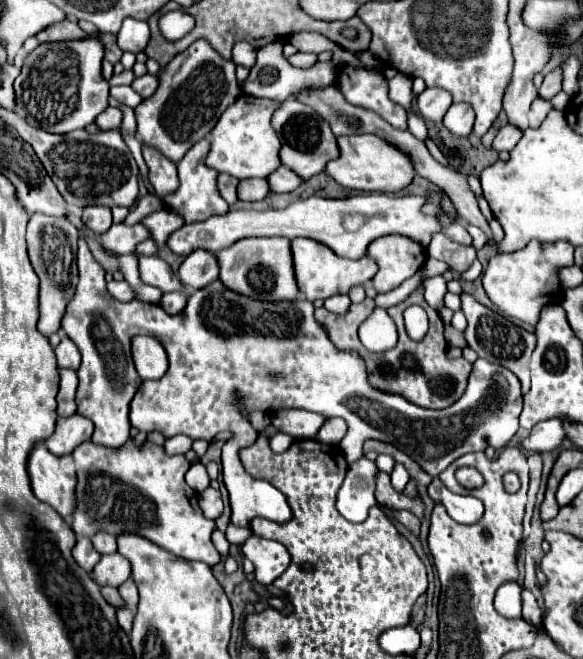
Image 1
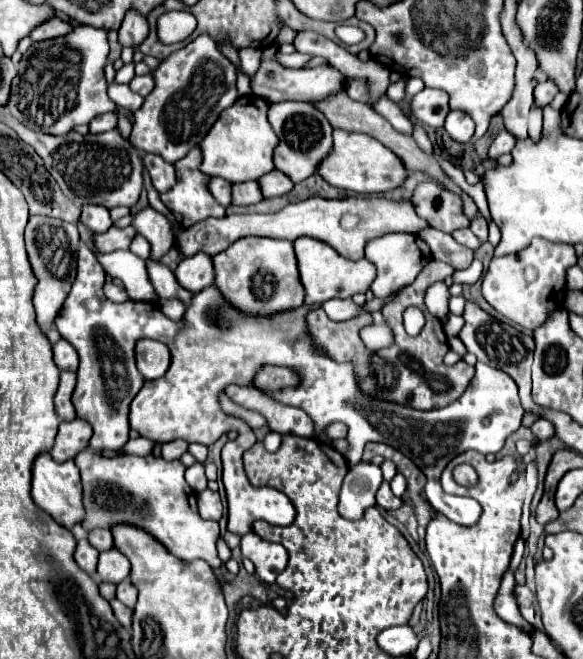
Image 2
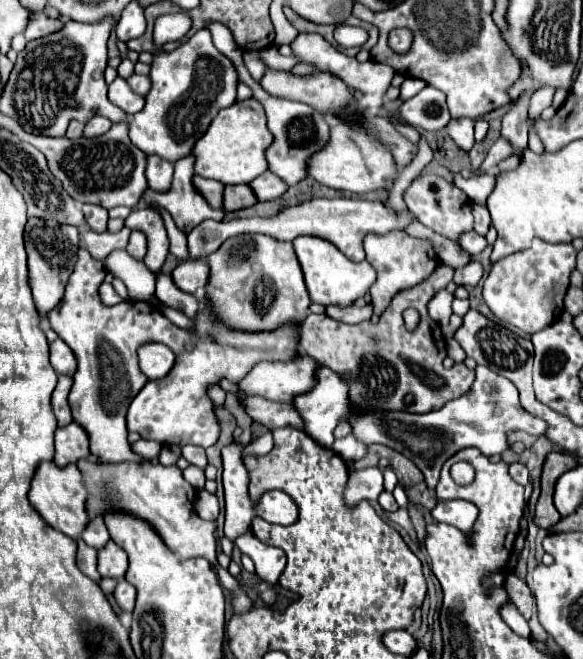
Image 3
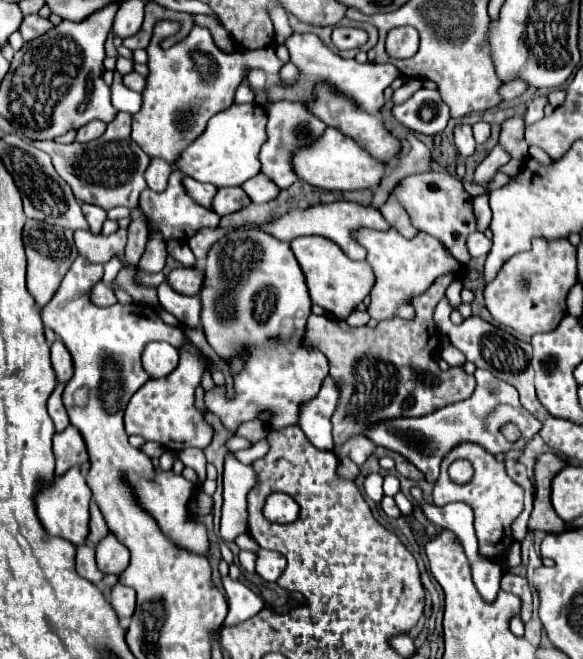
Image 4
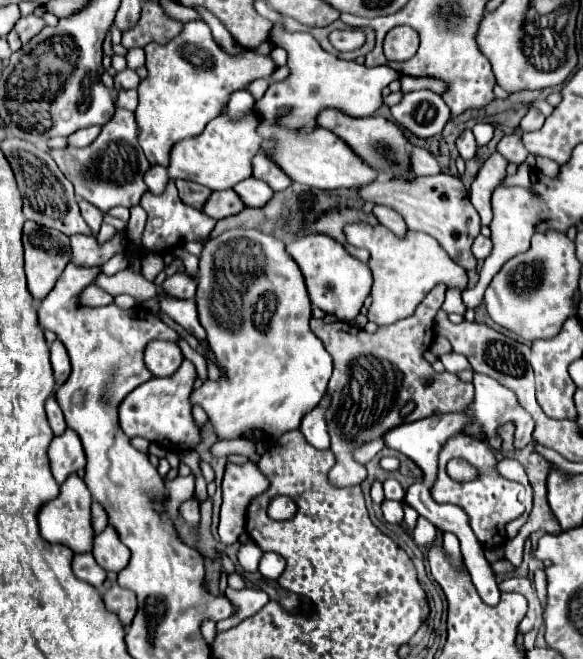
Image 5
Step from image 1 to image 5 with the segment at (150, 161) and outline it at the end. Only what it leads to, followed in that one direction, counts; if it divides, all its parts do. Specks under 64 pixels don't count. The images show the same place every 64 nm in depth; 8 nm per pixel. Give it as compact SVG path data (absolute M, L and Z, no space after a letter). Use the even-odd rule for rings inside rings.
M152 166L146 174L144 174L144 182L148 186L148 190L152 194L162 194L166 184L168 184L168 170L164 166Z

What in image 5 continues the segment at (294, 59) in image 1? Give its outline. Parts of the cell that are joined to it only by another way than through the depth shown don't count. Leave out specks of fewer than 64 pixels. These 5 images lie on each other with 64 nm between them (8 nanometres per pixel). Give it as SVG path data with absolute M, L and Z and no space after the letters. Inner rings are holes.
M192 20L186 22L182 32L172 38L168 44L148 44L146 48L146 68L148 68L148 78L140 82L138 86L138 108L136 108L136 122L140 126L140 146L152 166L168 166L170 160L170 148L184 140L198 136L206 124L216 118L224 110L224 102L228 102L228 96L236 90L246 88L252 80L256 78L268 78L274 70L276 64L272 62L270 56L260 56L254 50L244 50L238 56L230 56L218 48L218 44L212 38L212 32L204 20Z

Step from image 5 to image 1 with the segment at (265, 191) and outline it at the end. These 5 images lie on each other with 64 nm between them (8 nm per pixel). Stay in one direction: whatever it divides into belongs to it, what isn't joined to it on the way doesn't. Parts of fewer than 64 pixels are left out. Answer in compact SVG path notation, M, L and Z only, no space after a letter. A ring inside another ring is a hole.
M280 166L278 170L274 170L266 180L270 184L272 194L292 192L296 190L296 186L300 186L300 178L296 178L296 174L292 174L292 170L288 170L286 166Z

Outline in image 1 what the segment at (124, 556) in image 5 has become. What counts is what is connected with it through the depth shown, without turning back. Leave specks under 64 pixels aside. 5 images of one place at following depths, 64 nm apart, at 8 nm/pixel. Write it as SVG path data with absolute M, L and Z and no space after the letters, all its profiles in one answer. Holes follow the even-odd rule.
M114 552L114 554L104 554L100 558L100 562L96 564L96 568L92 570L92 578L100 584L100 586L120 586L128 580L130 576L130 562Z

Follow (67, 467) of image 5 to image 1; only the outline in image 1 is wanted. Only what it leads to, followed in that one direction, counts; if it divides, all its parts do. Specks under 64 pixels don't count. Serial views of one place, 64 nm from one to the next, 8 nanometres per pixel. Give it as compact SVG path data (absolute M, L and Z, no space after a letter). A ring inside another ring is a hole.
M74 414L72 418L58 418L56 430L54 430L52 438L48 438L46 448L54 456L68 456L74 452L74 448L78 448L80 444L90 440L92 432L94 432L92 420L88 420L80 414Z

